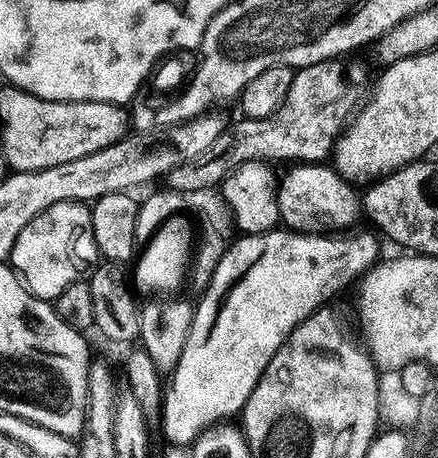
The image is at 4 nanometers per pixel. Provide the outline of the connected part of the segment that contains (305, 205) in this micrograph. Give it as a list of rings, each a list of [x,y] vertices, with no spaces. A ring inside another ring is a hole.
[[[299,162],[284,174],[278,181],[275,198],[279,207],[279,219],[288,229],[296,232],[310,232],[312,234],[327,234],[332,230],[343,230],[356,215],[361,212],[361,200],[350,183],[335,171],[334,167],[323,162]]]

